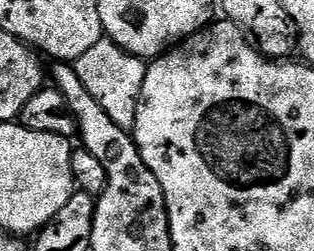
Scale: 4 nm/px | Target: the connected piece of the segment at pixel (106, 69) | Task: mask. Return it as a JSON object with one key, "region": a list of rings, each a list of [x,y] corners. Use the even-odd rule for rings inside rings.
{"region":[[[104,39],[93,43],[85,55],[81,55],[73,63],[81,83],[85,83],[89,95],[101,103],[101,107],[117,123],[117,127],[131,131],[135,128],[137,119],[136,107],[139,106],[141,87],[145,83],[148,62],[141,57],[134,57],[129,51],[125,51],[117,42]]]}

